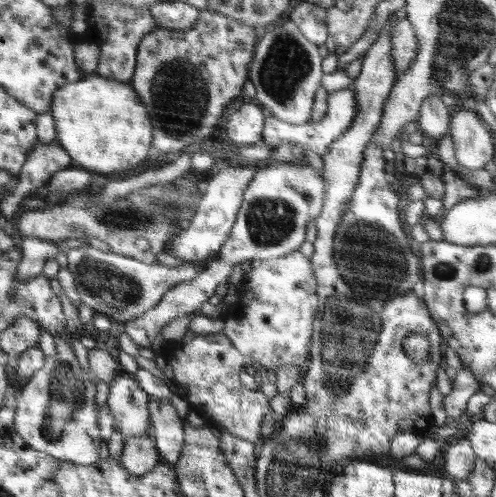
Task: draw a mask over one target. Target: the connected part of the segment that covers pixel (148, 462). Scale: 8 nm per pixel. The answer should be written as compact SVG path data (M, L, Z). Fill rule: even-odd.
M128 438L121 454L121 465L136 476L147 473L160 460L152 438Z

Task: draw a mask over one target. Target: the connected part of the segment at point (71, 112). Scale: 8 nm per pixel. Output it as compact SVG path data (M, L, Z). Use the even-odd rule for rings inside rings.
M97 74L84 76L82 80L62 86L62 90L58 90L58 98L54 98L54 110L49 112L55 122L56 141L72 157L74 165L93 171L100 178L135 170L152 151L153 126L146 107L130 82L122 83Z

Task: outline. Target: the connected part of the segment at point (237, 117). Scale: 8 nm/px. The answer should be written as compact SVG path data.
M244 98L240 108L228 117L228 136L236 146L254 145L263 140L265 118L258 102Z

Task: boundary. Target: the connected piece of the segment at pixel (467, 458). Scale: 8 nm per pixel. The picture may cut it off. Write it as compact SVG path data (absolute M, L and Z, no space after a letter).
M452 439L444 445L445 463L443 469L454 480L467 480L468 475L475 467L477 454L473 451L467 439Z

